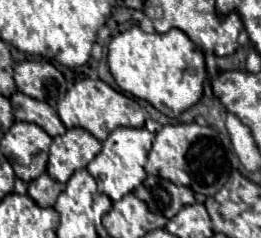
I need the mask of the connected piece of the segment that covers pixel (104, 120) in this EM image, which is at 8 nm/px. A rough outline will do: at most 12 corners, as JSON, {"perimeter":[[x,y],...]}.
{"perimeter":[[102,80],[76,82],[58,102],[66,128],[106,140],[142,128],[148,112]]}

